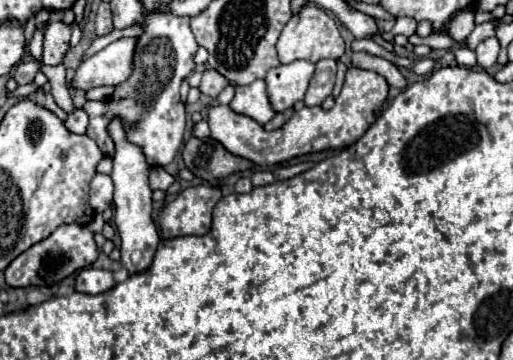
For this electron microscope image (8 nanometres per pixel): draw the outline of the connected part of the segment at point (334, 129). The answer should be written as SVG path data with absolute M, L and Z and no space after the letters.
M353 67L345 75L341 95L335 99L333 109L323 111L321 107L303 107L301 111L295 111L293 117L277 131L265 131L257 121L253 121L247 115L235 113L229 105L209 107L207 121L209 121L211 137L215 141L219 141L227 151L231 151L233 155L251 159L257 165L271 167L271 165L283 163L287 159L293 159L297 155L349 147L375 121L375 113L381 109L381 105L387 97L387 91L389 91L389 85L387 85L385 77L381 77L375 71L365 71L365 69Z

